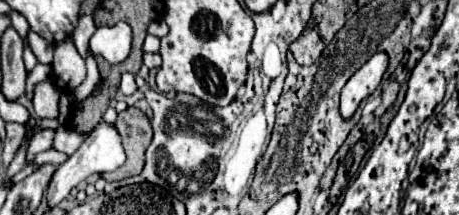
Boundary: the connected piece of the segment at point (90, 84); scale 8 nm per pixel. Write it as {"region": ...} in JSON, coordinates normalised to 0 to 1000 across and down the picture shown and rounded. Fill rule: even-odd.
{"region":[[[194,233],[190,242],[190,353],[185,353],[185,381],[176,381],[176,400],[168,400],[168,419],[159,428],[159,456],[168,474],[185,465],[216,400],[216,381],[220,381],[220,353],[216,353],[216,326],[211,326],[211,288],[207,288],[207,260],[198,251],[198,233]]]}

